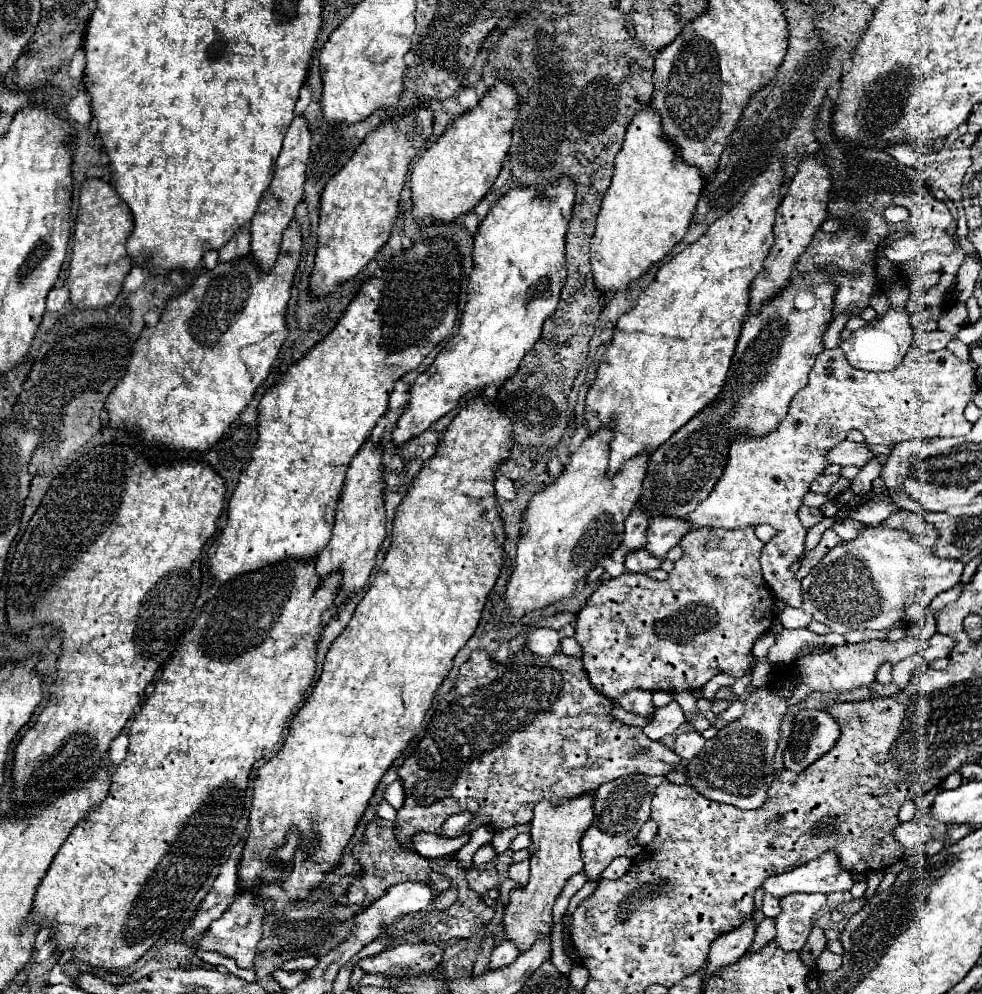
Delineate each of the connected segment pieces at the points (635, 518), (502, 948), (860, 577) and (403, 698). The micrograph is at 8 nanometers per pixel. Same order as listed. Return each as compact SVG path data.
M634 509L626 517L626 531L624 531L624 545L628 551L646 547L646 529L650 525L650 517L644 509Z
M502 941L502 945L498 945L492 955L490 955L490 969L500 969L500 967L506 967L510 965L512 961L516 961L518 953L516 953L516 947L510 943L510 941Z
M862 525L856 539L838 543L824 559L802 579L802 607L784 607L778 615L784 629L802 629L810 621L820 621L828 625L834 633L846 633L852 629L890 629L898 623L906 609L912 603L920 603L922 607L930 605L930 601L954 587L964 569L962 561L956 559L940 559L932 553L932 549L920 545L912 533L902 529L892 529L886 525Z
M478 397L476 401L468 401L456 413L452 423L446 427L446 431L444 431L444 435L442 435L442 439L436 447L434 457L430 457L430 461L420 469L420 473L416 475L410 491L406 493L406 497L398 505L396 517L394 517L394 527L392 527L392 543L390 543L390 549L386 551L382 567L376 573L376 579L370 583L364 599L358 603L348 627L342 631L342 635L332 643L330 651L326 653L322 675L320 675L314 691L306 699L306 703L298 709L298 713L290 721L290 731L288 731L284 745L280 747L280 751L268 763L264 763L258 769L258 777L254 781L254 801L252 801L252 809L250 809L250 835L246 839L244 857L240 861L240 885L244 885L244 889L256 889L258 879L262 877L260 901L268 903L272 909L284 909L286 905L294 903L296 899L306 897L324 879L324 875L328 871L332 871L334 865L340 861L342 851L348 845L348 841L352 839L356 823L362 817L362 813L366 811L368 801L370 801L378 781L382 779L386 769L392 765L392 761L398 759L400 753L408 747L410 739L420 731L422 719L432 705L436 689L440 687L440 683L448 675L454 655L474 635L478 621L480 621L480 615L482 615L482 609L484 609L484 603L486 603L492 587L496 585L496 579L498 579L502 568L505 531L504 523L500 519L500 513L498 513L498 501L496 501L496 495L494 495L494 475L496 475L500 463L508 461L510 451L512 451L512 421L506 415L500 413L496 403L484 401L482 397Z

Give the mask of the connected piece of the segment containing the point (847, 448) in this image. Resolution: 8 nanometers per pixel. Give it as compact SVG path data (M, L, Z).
M844 439L842 443L838 443L832 451L828 451L828 461L830 463L838 463L838 465L854 465L858 469L862 469L872 457L876 457L866 443L854 443Z

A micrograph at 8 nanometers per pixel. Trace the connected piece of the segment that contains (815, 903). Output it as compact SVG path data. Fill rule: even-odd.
M792 893L780 899L780 917L776 917L776 941L784 951L800 951L812 931L814 913L826 903L826 895Z

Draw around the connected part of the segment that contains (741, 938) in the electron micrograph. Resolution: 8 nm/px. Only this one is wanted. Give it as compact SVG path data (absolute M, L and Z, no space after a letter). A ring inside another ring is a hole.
M748 917L740 927L732 929L730 933L720 935L710 945L710 955L708 955L710 963L708 963L706 975L710 977L722 965L730 965L732 961L738 961L748 951L748 947L752 945L754 933L756 933L756 921L754 921L754 917Z

